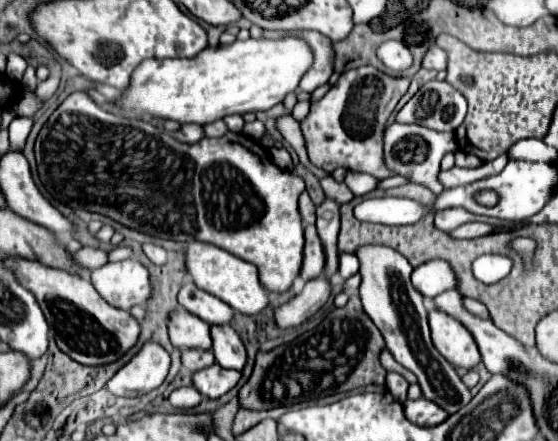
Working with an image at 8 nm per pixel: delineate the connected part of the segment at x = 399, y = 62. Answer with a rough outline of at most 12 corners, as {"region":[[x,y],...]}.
{"region":[[387,40],[377,58],[395,72],[413,66],[403,42]]}

